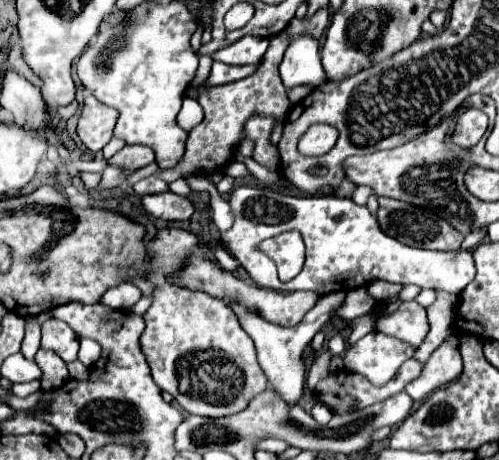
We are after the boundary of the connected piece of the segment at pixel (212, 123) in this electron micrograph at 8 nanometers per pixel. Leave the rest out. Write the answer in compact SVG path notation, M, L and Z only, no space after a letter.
M287 32L277 34L275 38L269 40L269 48L263 56L263 62L255 70L255 74L237 80L237 82L207 88L205 92L203 90L199 92L199 104L205 112L205 118L195 130L189 132L187 150L185 150L185 156L183 156L181 164L171 168L171 170L163 170L163 172L159 170L157 172L157 176L161 180L171 184L173 180L177 180L181 176L187 176L187 174L193 174L193 172L213 172L213 170L225 168L233 161L235 144L243 138L241 128L253 112L263 114L263 116L279 116L279 118L287 116L287 112L291 110L291 102L287 98L286 89L283 88L277 66L283 58L283 52L289 46L289 42L291 42L291 38L289 38Z

